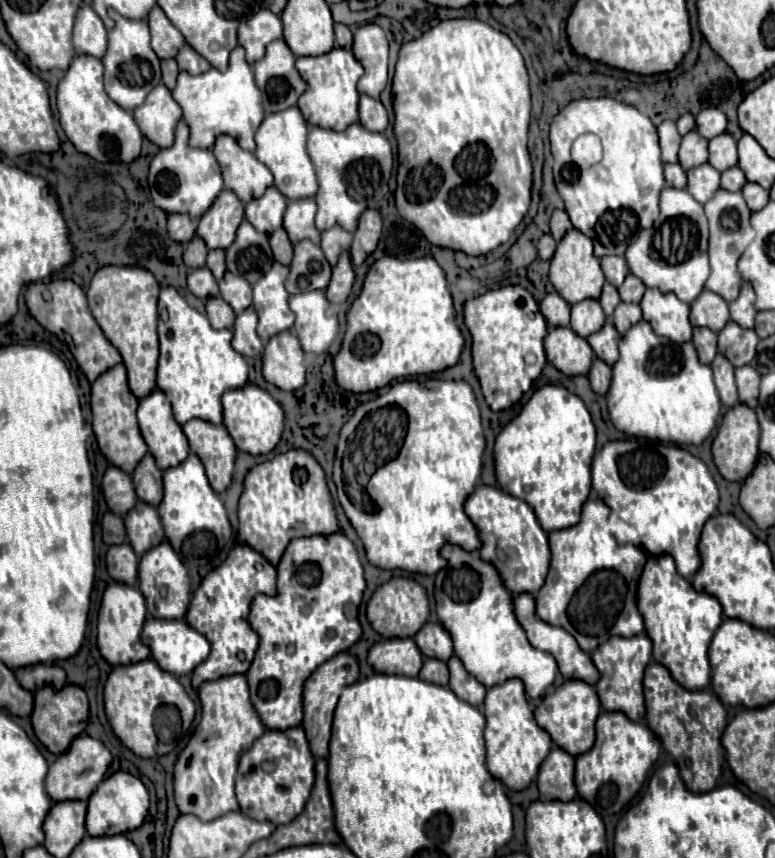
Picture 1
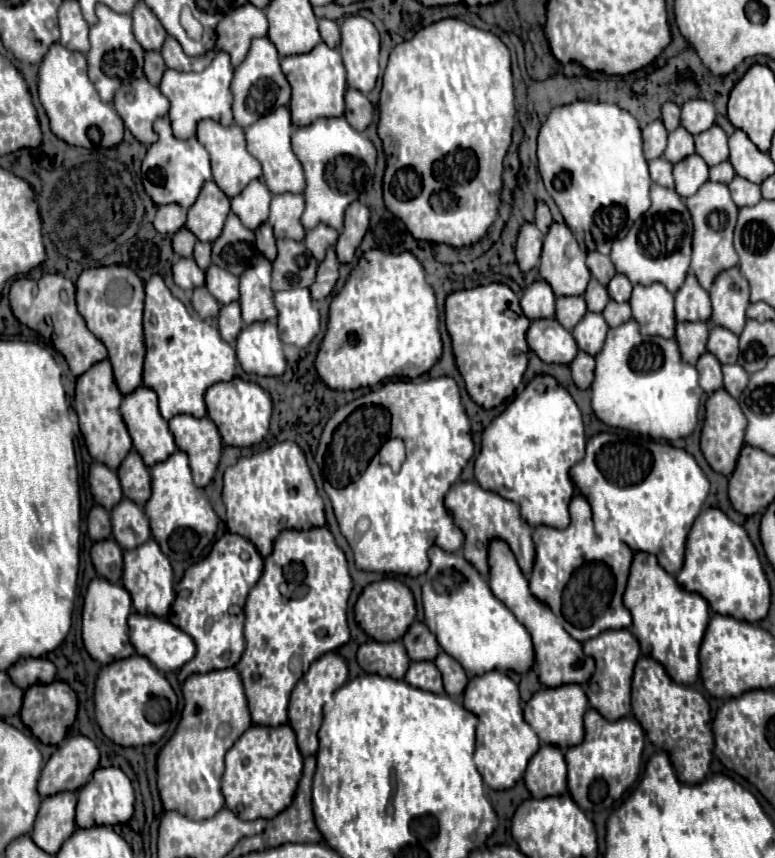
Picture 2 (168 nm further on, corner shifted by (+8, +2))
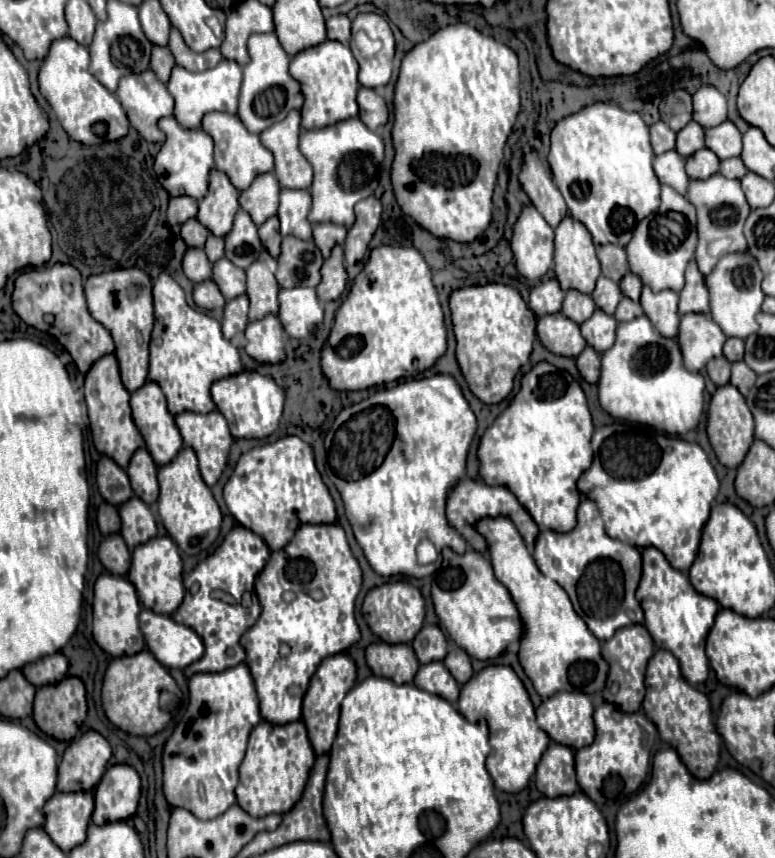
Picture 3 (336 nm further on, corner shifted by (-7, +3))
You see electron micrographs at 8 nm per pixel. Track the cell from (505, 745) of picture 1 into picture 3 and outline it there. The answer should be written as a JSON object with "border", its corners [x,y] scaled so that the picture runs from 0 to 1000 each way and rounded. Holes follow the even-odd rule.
{"border":[[[646,774],[626,776],[595,800],[590,825],[608,841],[628,841],[634,869],[634,879],[628,881],[628,900],[639,918],[657,925],[672,923],[690,902],[690,893],[708,869],[708,858],[690,841],[690,828],[683,809],[662,779]]]}

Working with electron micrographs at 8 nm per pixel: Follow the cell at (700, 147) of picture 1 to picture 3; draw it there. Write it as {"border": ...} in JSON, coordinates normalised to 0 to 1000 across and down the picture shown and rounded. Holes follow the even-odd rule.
{"border":[[[889,142],[881,152],[874,154],[874,170],[871,175],[876,177],[876,182],[886,184],[894,177],[907,172],[907,149],[899,142]]]}

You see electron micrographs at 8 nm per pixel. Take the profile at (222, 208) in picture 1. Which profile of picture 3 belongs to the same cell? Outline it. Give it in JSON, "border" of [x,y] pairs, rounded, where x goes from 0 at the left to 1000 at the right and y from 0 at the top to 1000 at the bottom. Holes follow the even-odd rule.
{"border":[[[272,198],[270,203],[270,226],[257,235],[254,256],[277,275],[290,275],[301,263],[301,252],[308,245],[308,221],[295,212],[295,207]]]}

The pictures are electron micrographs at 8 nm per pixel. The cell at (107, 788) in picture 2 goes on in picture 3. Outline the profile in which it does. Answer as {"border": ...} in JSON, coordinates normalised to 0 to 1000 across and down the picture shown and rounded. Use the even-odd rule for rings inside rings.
{"border":[[[146,890],[123,918],[120,958],[138,960],[164,956],[179,937],[179,902],[166,890]]]}

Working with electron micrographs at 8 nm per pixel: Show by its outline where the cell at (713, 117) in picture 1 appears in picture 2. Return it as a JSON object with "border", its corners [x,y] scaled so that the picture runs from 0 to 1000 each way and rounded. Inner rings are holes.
{"border":[[[893,115],[880,122],[880,148],[893,157],[903,157],[924,141],[924,127],[908,115]]]}

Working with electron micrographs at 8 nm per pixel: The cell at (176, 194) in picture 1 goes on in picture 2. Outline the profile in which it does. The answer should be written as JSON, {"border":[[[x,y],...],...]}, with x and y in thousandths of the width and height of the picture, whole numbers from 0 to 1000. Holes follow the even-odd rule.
{"border":[[[206,136],[199,143],[199,150],[206,160],[201,167],[196,167],[191,171],[191,178],[183,188],[183,216],[201,239],[230,237],[232,241],[245,244],[253,237],[261,216],[268,209],[274,209],[268,176],[253,164],[253,160],[245,160],[237,164],[227,162],[222,157],[222,148],[219,148],[217,136]]]}

